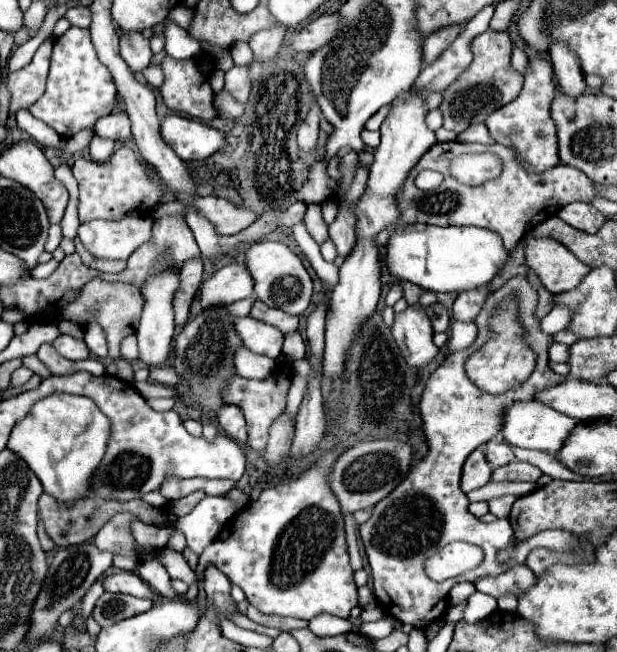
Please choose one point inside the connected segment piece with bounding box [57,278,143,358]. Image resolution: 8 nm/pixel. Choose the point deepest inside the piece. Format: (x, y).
(117, 306)

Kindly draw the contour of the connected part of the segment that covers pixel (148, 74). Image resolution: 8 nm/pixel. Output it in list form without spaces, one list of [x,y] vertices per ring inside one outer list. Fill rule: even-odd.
[[[149,66],[149,68],[145,68],[143,74],[145,74],[145,78],[147,78],[147,82],[149,82],[151,86],[155,86],[155,88],[161,86],[161,82],[163,82],[163,72],[161,72],[159,66]]]

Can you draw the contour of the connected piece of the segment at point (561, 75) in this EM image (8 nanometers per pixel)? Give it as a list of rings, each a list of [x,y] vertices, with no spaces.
[[[553,42],[553,46],[549,46],[549,58],[553,62],[561,92],[567,96],[581,96],[585,92],[585,74],[577,54],[573,54],[565,42]]]

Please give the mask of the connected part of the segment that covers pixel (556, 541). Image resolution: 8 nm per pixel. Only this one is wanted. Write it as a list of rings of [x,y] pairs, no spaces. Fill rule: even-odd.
[[[521,276],[511,278],[505,286],[501,286],[501,290],[495,290],[493,294],[487,296],[479,316],[475,318],[475,326],[479,330],[477,340],[469,348],[449,354],[443,360],[443,364],[429,376],[427,386],[423,390],[419,410],[421,410],[421,420],[423,420],[423,434],[425,434],[425,440],[429,446],[427,454],[409,468],[409,474],[401,480],[401,484],[389,496],[385,496],[381,502],[377,502],[373,506],[371,518],[359,526],[359,534],[365,544],[367,560],[371,564],[373,592],[379,600],[379,606],[385,614],[393,614],[403,624],[411,624],[415,628],[425,628],[425,626],[441,620],[449,606],[449,602],[447,602],[449,590],[453,584],[457,584],[461,580],[479,580],[489,574],[501,574],[509,566],[523,564],[527,554],[533,548],[569,550],[575,542],[573,534],[563,532],[563,530],[545,530],[529,540],[517,542],[513,538],[511,524],[507,520],[495,520],[491,524],[483,524],[479,518],[469,514],[469,510],[467,510],[469,500],[459,488],[461,468],[463,468],[467,456],[475,448],[489,442],[495,434],[499,434],[501,414],[503,414],[505,406],[511,404],[513,400],[533,400],[535,392],[563,380],[559,374],[555,374],[549,368],[547,350],[553,344],[553,336],[549,336],[541,330],[541,326],[539,326],[541,318],[535,316],[535,308],[537,308],[537,292],[533,292],[529,286],[529,280],[521,278]],[[513,290],[519,294],[519,300],[521,300],[519,318],[527,330],[527,340],[537,354],[537,366],[523,384],[519,384],[513,390],[507,390],[505,394],[493,396],[489,392],[479,390],[467,378],[463,364],[471,352],[479,350],[485,344],[489,316],[491,316],[495,304]],[[457,540],[479,546],[485,554],[483,562],[477,568],[473,568],[461,576],[455,576],[451,580],[443,580],[443,582],[431,580],[425,574],[425,560],[431,558],[431,554],[437,554],[443,546],[457,542]],[[509,548],[511,548],[511,562],[497,562],[497,554],[501,550],[509,550]]]

